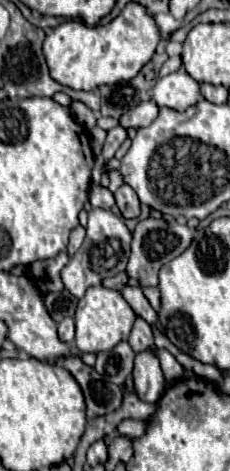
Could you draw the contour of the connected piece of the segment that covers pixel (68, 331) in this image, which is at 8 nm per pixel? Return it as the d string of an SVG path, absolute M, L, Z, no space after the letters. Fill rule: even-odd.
M66 317L62 319L62 323L58 325L58 337L62 337L62 341L74 341L74 333L76 333L76 327L74 327L74 319L72 317Z

